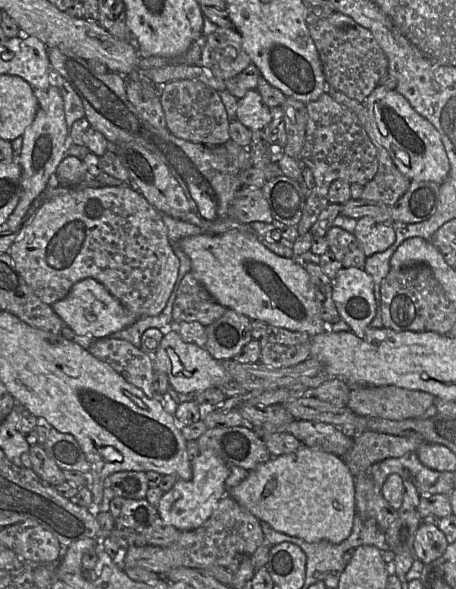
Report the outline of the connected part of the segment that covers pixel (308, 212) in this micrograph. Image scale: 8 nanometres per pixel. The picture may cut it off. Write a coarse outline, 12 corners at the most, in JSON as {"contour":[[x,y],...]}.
{"contour":[[327,92],[306,104],[300,162],[313,173],[299,236],[329,204],[331,183],[378,170],[365,125]]}

